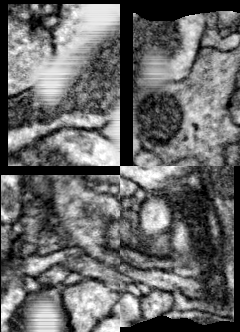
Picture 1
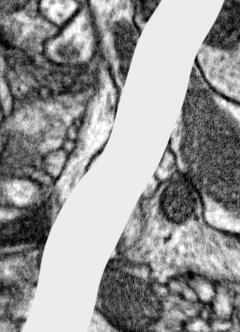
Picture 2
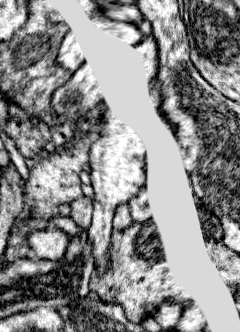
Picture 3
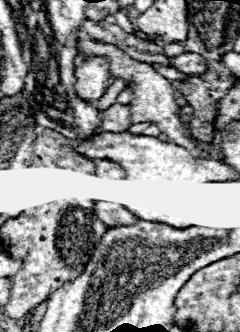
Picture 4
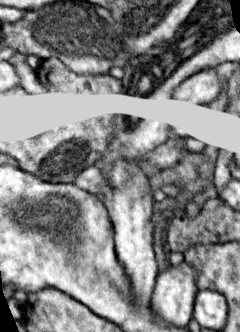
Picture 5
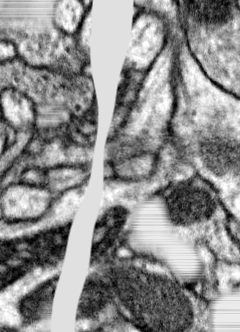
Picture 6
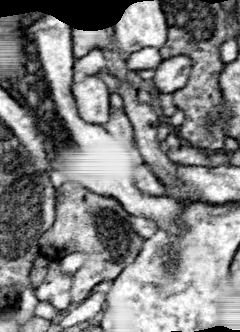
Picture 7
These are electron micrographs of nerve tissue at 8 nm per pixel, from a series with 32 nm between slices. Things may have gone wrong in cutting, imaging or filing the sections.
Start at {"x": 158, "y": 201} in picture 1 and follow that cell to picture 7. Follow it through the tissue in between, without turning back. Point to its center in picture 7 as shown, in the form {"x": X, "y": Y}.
{"x": 90, "y": 95}

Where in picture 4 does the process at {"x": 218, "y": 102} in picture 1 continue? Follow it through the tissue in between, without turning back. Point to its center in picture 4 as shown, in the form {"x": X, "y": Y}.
{"x": 53, "y": 229}

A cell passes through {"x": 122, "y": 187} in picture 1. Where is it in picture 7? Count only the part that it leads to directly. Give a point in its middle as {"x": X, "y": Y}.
{"x": 118, "y": 126}

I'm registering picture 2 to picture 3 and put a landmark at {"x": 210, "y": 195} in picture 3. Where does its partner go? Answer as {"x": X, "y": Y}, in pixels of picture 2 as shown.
{"x": 193, "y": 170}

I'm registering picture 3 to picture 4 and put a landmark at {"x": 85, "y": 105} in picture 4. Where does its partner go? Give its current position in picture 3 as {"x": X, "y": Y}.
{"x": 69, "y": 244}

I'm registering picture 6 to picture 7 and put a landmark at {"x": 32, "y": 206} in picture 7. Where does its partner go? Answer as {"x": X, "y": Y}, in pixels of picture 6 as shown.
{"x": 150, "y": 285}

